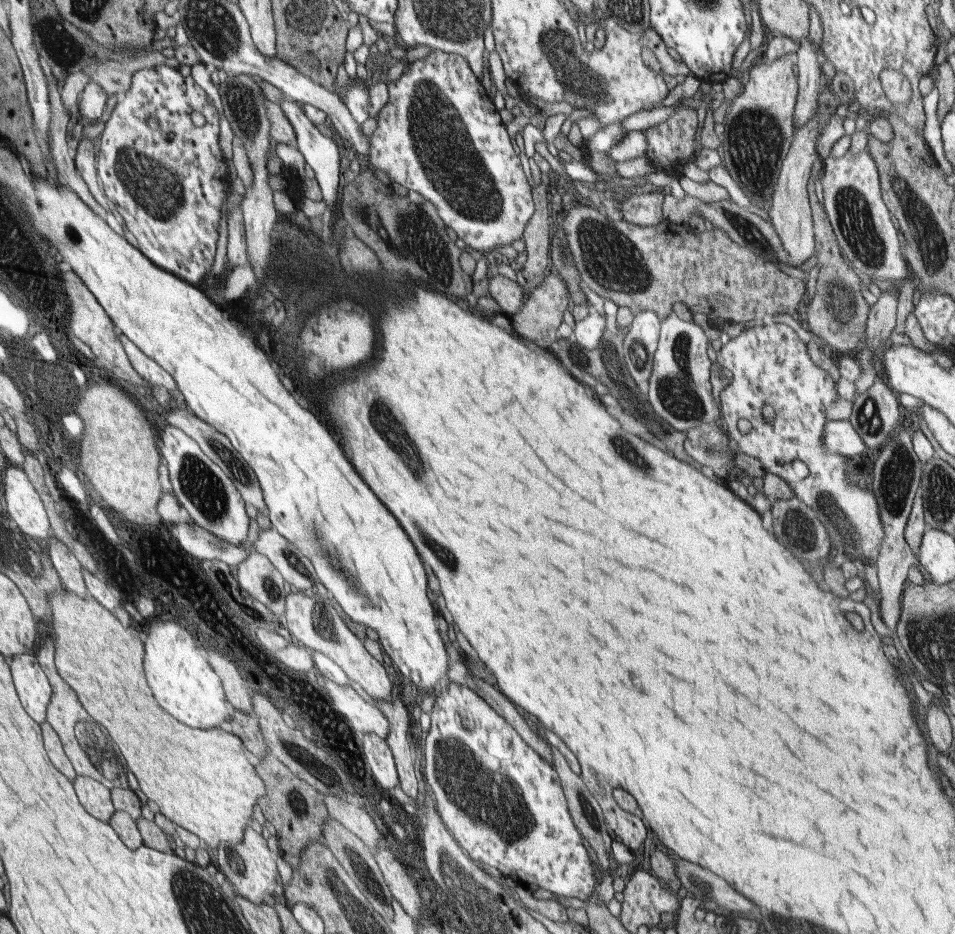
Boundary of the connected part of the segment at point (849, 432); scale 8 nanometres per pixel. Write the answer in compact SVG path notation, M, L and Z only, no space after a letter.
M828 420L823 436L823 445L829 453L846 455L851 459L861 456L871 458L866 443L849 420Z

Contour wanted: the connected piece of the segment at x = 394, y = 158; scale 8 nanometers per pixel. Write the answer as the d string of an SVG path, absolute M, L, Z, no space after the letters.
M433 50L426 58L408 64L398 80L394 82L386 81L386 83L389 100L376 117L377 128L371 135L369 157L372 166L388 172L392 183L396 182L408 189L408 191L413 190L422 195L428 202L436 205L442 219L445 220L446 224L450 225L450 228L454 229L454 232L458 233L458 238L464 240L467 244L467 249L470 251L479 250L482 252L493 249L495 246L512 245L516 239L524 238L525 227L529 224L529 220L536 211L536 204L532 200L532 190L530 190L528 178L526 178L526 174L524 174L524 170L520 166L520 158L516 156L516 150L512 146L512 140L510 140L510 136L506 132L506 126L502 124L500 114L494 108L494 102L492 102L491 98L488 98L488 94L484 92L484 88L478 82L478 78L472 74L472 70L470 70L470 66L468 66L468 62L464 60L464 57L458 54L446 53L445 51Z

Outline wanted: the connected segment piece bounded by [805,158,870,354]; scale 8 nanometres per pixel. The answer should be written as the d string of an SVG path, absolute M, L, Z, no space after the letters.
M817 158L812 167L810 181L808 181L808 196L814 221L814 234L816 239L815 253L818 254L818 265L821 271L816 281L814 297L807 307L808 323L806 328L817 337L824 339L830 348L843 353L853 354L860 346L860 340L866 332L867 319L870 306L860 292L859 276L846 265L840 254L836 234L831 228L825 208L822 207L816 196L815 177L822 168L822 159Z

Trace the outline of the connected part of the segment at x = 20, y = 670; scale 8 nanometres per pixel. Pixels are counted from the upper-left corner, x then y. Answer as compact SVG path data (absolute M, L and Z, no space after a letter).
M15 654L8 660L13 681L25 711L38 724L46 721L52 688L35 654Z

